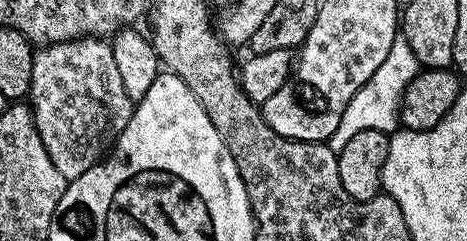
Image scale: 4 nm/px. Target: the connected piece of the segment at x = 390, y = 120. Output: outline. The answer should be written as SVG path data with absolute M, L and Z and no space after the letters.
M397 37L390 57L382 61L378 73L374 73L374 77L370 77L370 81L366 81L366 85L358 89L350 105L346 105L346 113L342 113L342 121L338 121L338 129L334 129L334 133L326 140L328 148L339 153L342 149L346 149L346 141L350 141L350 137L355 137L357 133L362 133L362 129L378 129L392 133L400 123L400 105L406 85L414 81L419 70L421 70L420 62L414 57L410 45L402 37Z

